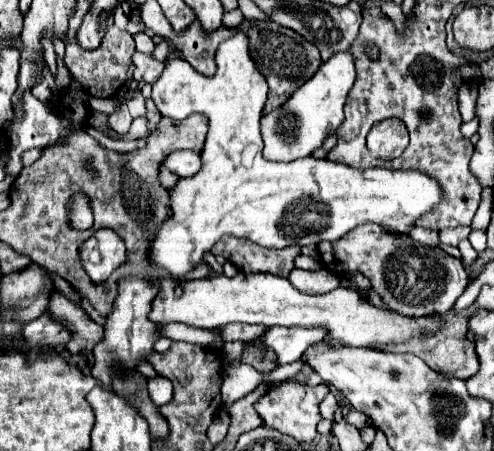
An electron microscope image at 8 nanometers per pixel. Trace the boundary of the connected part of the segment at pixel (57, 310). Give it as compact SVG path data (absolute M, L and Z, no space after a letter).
M60 292L52 296L48 310L52 312L54 318L60 318L60 322L64 322L72 330L72 340L68 342L66 348L72 354L78 354L84 350L88 354L88 364L92 366L92 348L102 336L102 326L92 322L82 308L78 308Z

